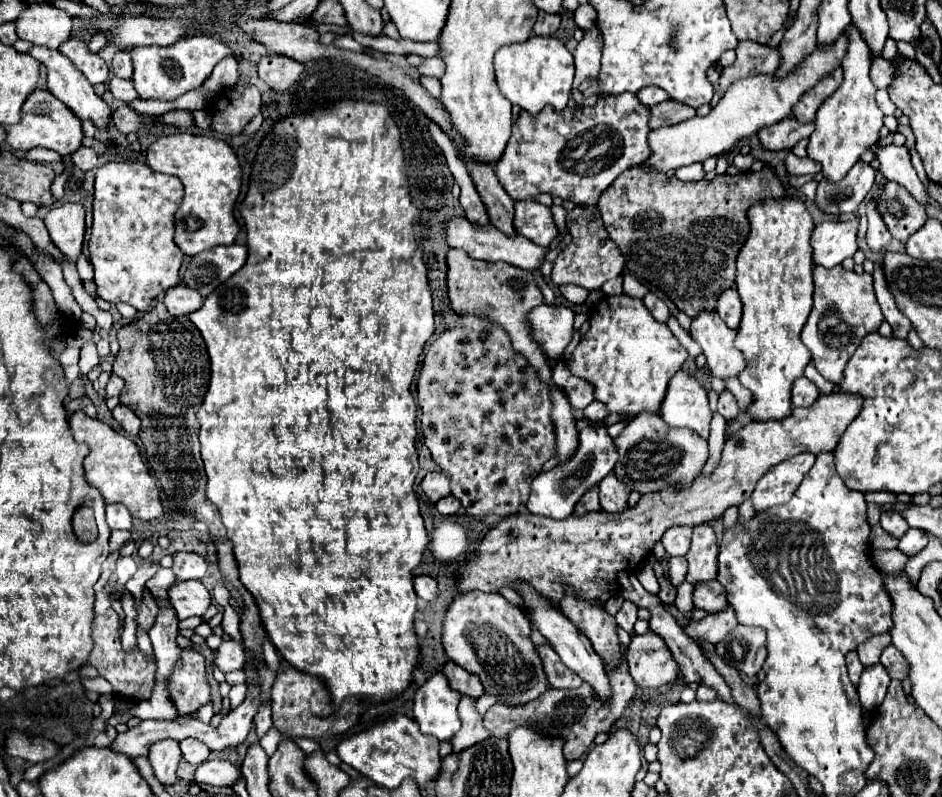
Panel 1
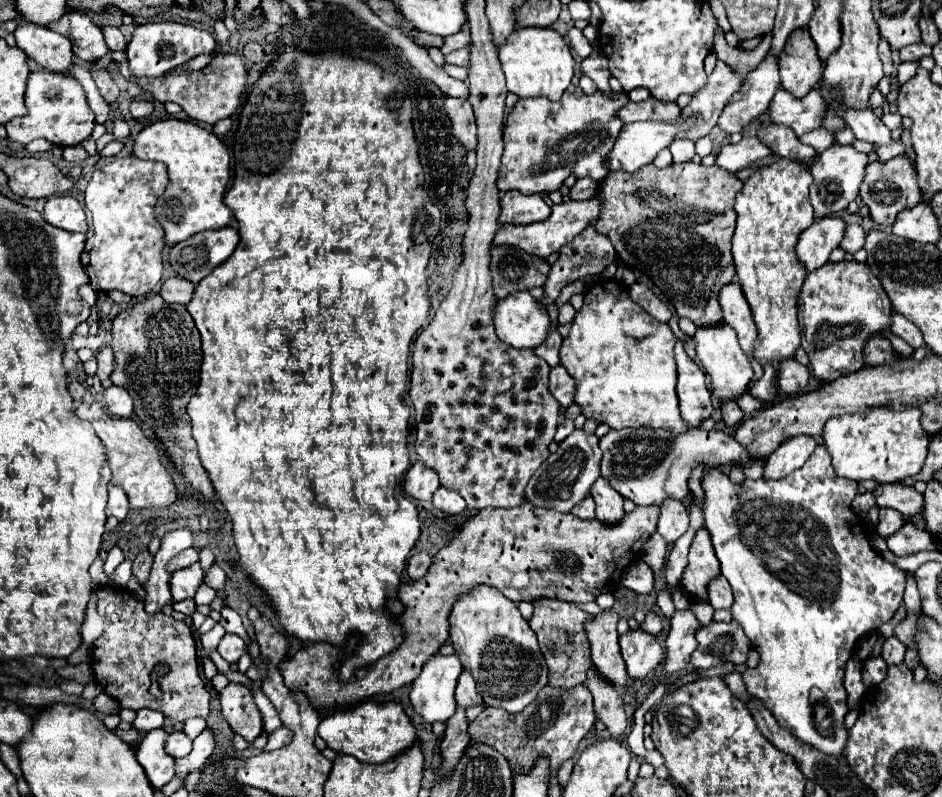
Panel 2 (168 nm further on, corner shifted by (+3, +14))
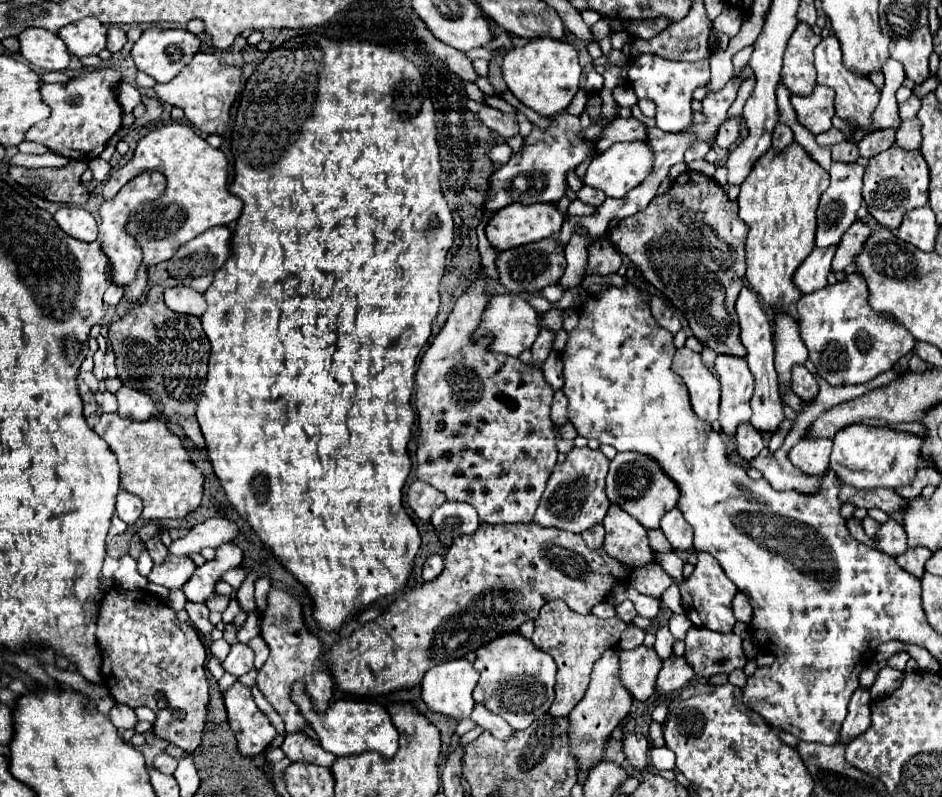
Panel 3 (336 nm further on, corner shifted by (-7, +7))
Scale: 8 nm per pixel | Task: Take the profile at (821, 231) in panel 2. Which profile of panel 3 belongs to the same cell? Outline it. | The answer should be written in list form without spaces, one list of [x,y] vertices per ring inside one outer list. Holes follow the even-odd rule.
[[[835,245],[823,249],[815,247],[811,255],[803,261],[803,265],[795,271],[795,285],[801,289],[801,293],[811,293],[827,285],[827,275],[831,271],[835,249]]]

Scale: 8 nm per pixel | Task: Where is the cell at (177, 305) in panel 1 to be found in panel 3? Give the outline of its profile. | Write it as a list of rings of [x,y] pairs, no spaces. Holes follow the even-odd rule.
[[[177,285],[177,287],[167,289],[165,303],[167,303],[167,307],[171,307],[171,311],[197,315],[197,317],[201,317],[201,313],[207,307],[203,295],[191,287],[185,287],[185,285]]]

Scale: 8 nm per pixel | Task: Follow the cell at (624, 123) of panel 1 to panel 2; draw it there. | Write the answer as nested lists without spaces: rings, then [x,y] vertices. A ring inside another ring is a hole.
[[[569,88],[559,102],[547,98],[519,100],[503,130],[505,150],[497,188],[501,192],[519,190],[523,194],[551,194],[559,190],[569,174],[603,180],[607,174],[605,158],[623,126],[617,118],[617,110],[623,104],[627,104],[625,94],[607,98],[603,92],[595,92],[587,96],[579,88]]]

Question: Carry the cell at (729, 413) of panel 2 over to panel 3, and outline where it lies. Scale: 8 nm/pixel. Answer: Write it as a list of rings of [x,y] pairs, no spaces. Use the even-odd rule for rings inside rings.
[[[741,423],[741,425],[737,427],[735,441],[737,441],[737,451],[739,451],[739,455],[741,455],[745,461],[749,461],[749,459],[753,459],[755,455],[759,455],[759,451],[765,447],[761,433],[759,433],[751,423]]]

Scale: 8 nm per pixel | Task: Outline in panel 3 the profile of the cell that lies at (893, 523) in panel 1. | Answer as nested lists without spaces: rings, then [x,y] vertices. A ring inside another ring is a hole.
[[[889,519],[877,531],[875,543],[877,543],[879,551],[883,551],[887,555],[893,555],[893,557],[901,555],[907,549],[907,535],[905,535],[903,525],[897,523],[895,519]]]

